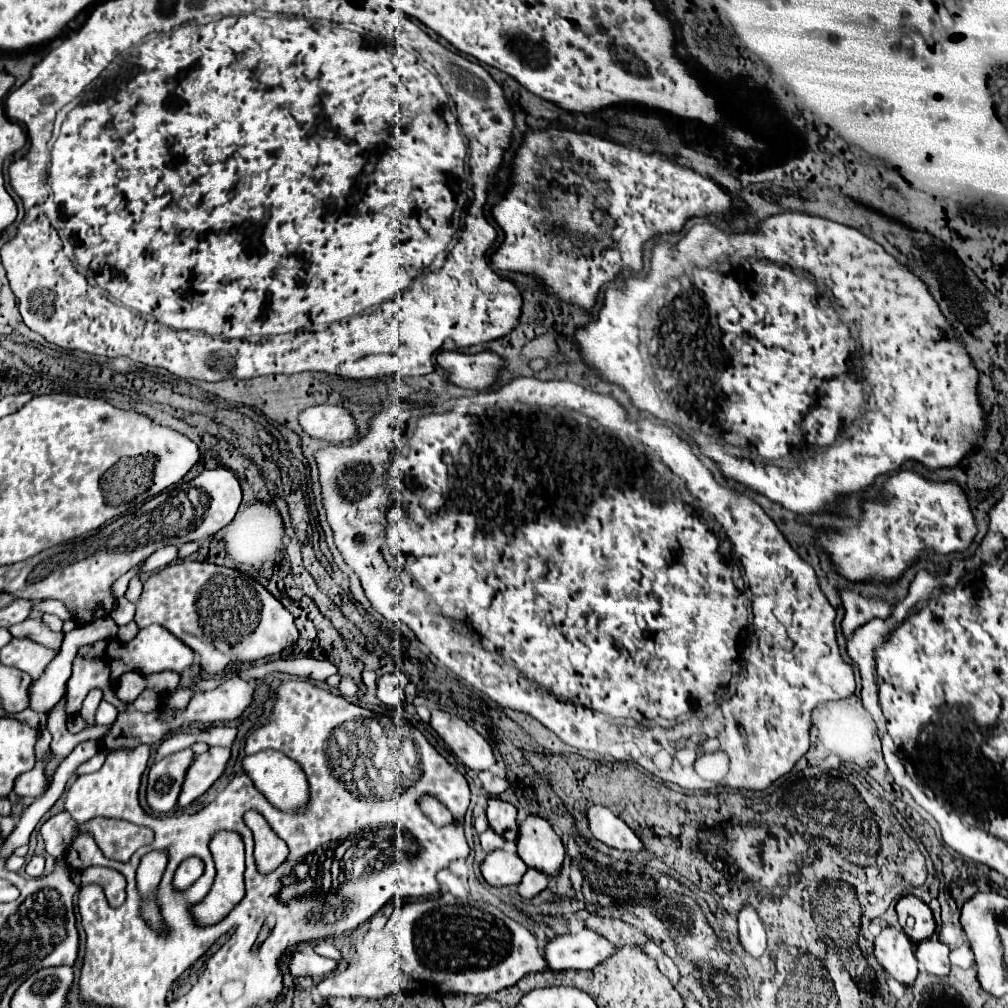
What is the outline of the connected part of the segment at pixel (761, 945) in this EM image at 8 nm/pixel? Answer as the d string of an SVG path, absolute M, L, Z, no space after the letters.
M745 904L739 912L739 940L751 956L761 956L767 946L765 926L751 904Z

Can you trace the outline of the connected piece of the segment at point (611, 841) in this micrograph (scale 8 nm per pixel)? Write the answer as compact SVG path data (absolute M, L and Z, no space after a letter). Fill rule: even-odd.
M601 804L591 806L587 810L587 818L589 818L589 828L599 842L617 850L629 850L629 852L643 850L641 838L633 834L631 828L621 818L609 812L609 808Z

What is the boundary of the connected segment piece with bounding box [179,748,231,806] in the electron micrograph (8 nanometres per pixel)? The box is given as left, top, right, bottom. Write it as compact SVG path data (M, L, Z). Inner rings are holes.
M209 748L205 754L199 754L185 776L185 784L179 796L179 806L187 806L203 792L207 792L211 784L225 772L229 758L231 752L227 748Z

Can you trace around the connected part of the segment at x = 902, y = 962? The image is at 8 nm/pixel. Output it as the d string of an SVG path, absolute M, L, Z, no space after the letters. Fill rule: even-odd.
M887 926L875 940L875 956L883 964L885 972L901 984L911 986L917 978L915 942L895 926Z

